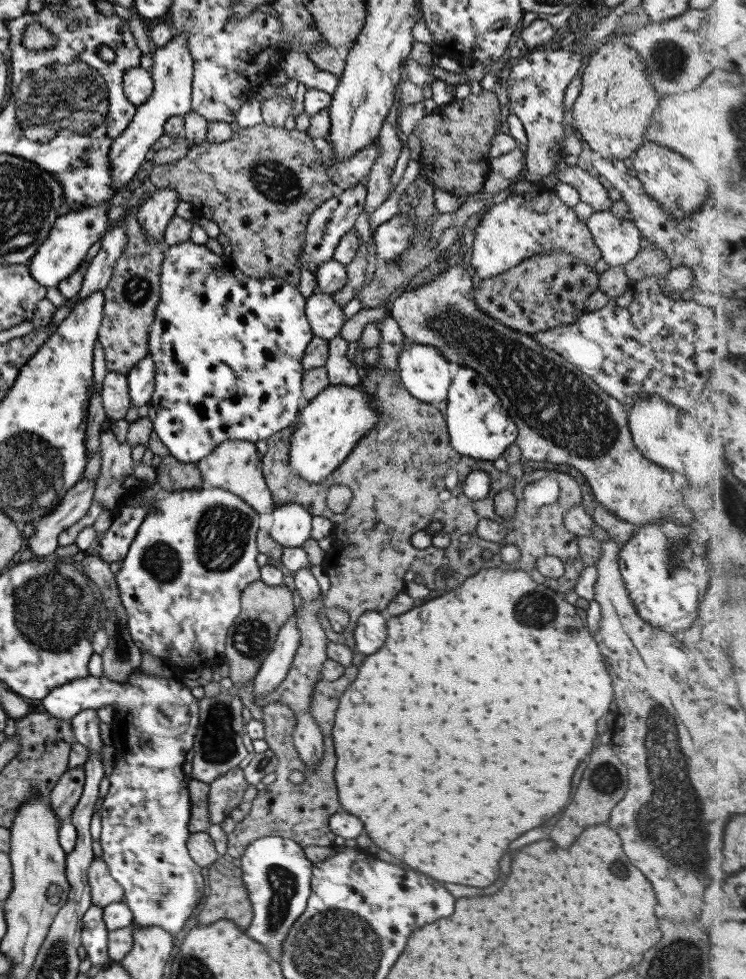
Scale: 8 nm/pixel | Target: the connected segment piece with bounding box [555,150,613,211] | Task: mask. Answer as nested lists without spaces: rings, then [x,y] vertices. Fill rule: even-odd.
[[[559,150],[555,158],[560,168],[560,172],[556,174],[558,180],[573,186],[579,192],[580,201],[592,206],[594,211],[610,210],[613,201],[608,197],[608,190],[602,183],[590,173],[578,168],[577,165],[567,164],[560,153]]]

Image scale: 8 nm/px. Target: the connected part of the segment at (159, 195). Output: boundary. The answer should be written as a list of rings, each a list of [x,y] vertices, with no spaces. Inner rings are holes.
[[[160,188],[140,206],[136,212],[136,219],[148,239],[163,239],[166,226],[174,218],[179,203],[179,194],[173,188]]]

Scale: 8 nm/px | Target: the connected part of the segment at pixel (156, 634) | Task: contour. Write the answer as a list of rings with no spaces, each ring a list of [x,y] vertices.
[[[203,487],[200,489],[172,491],[170,495],[162,500],[152,500],[149,513],[144,517],[142,524],[138,527],[138,532],[131,542],[127,555],[122,559],[122,567],[115,574],[116,582],[119,588],[120,600],[127,614],[127,625],[131,632],[131,637],[136,646],[141,650],[150,652],[156,658],[170,660],[176,664],[176,669],[187,664],[193,664],[194,668],[203,670],[204,668],[213,668],[226,663],[225,642],[228,631],[232,630],[233,622],[241,611],[242,591],[260,576],[258,562],[259,550],[257,549],[257,530],[259,513],[249,504],[246,504],[239,496],[233,492],[228,492],[223,488]]]

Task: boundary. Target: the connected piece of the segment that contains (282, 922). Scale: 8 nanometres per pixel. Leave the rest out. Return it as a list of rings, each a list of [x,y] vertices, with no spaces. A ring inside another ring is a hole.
[[[266,835],[252,841],[241,856],[243,885],[249,894],[253,919],[244,932],[260,942],[280,962],[283,942],[296,919],[306,910],[311,893],[313,862],[293,840]]]

